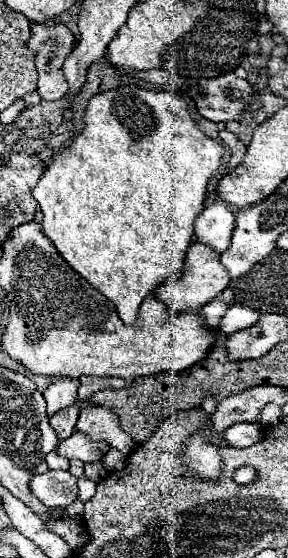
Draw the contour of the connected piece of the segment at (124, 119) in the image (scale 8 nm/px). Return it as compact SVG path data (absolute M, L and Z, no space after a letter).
M122 85L116 89L108 89L102 93L92 95L88 101L88 107L84 111L84 129L66 147L62 147L54 157L52 163L46 167L42 173L38 185L32 189L32 197L38 201L44 219L42 219L42 231L52 239L60 255L76 269L84 279L88 279L100 293L104 293L118 309L118 315L124 323L134 323L140 303L144 297L152 293L152 289L166 277L178 277L182 273L182 261L184 255L192 243L192 233L194 233L194 219L204 209L204 199L206 199L206 185L210 177L216 173L216 169L222 165L222 155L224 155L224 143L210 139L198 123L190 117L188 103L182 97L176 97L166 91L154 91L154 89L142 89L136 85Z

